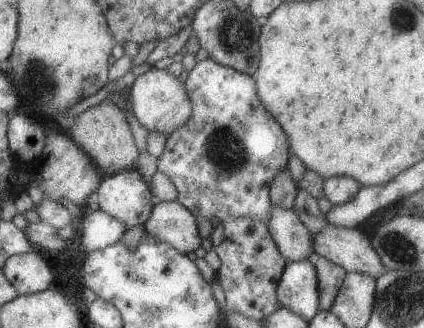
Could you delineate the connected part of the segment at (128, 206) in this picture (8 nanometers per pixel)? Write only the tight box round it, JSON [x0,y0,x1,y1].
[95,169,155,230]

